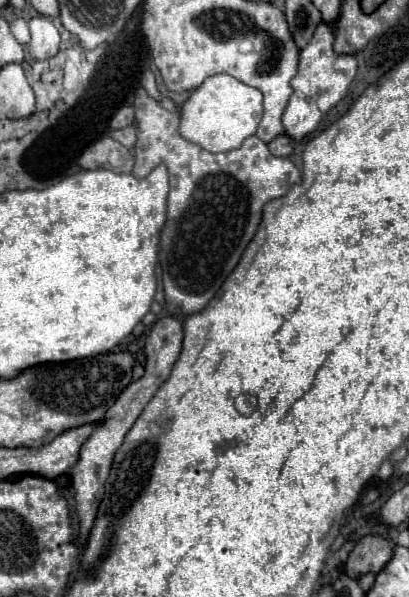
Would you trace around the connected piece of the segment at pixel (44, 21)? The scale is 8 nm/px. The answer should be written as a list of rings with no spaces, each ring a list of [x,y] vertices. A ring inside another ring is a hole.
[[[35,16],[29,20],[29,30],[31,30],[31,42],[27,44],[29,54],[35,60],[53,58],[61,42],[59,30],[55,28],[55,24],[45,16]]]

